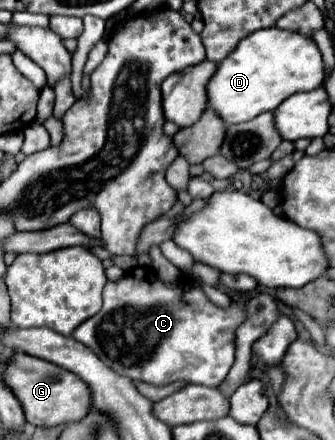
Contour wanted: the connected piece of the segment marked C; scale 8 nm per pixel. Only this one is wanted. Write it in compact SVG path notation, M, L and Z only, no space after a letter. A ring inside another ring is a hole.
M137 266L129 272L133 274L125 274L119 282L107 282L101 312L85 320L73 332L73 338L131 380L157 386L175 380L219 386L233 366L235 328L245 320L245 308L217 308L195 284L165 286L155 278L153 268ZM223 328L227 328L227 336L219 338Z

